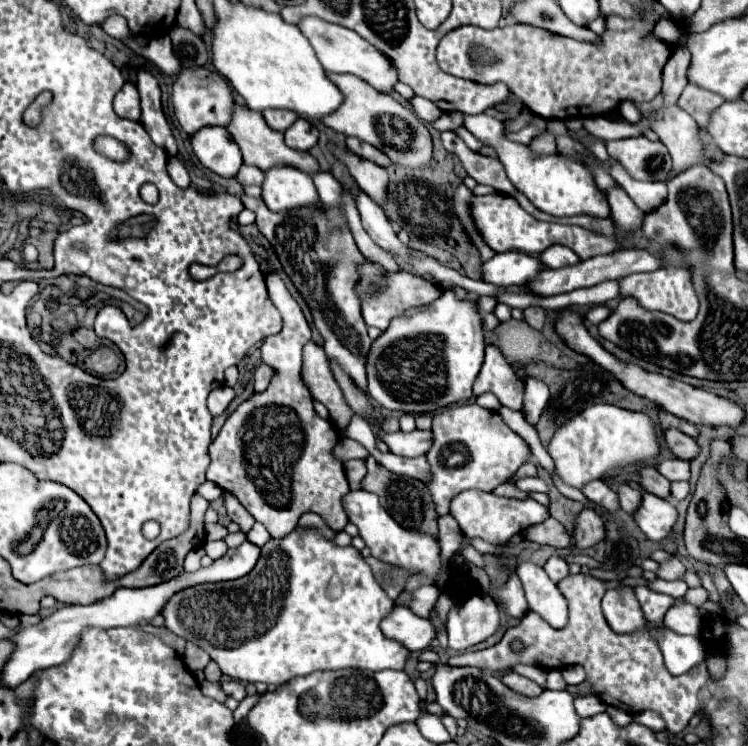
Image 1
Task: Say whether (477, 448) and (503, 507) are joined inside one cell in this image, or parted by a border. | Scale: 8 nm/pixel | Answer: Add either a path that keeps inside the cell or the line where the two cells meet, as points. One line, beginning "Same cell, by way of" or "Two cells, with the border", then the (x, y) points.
Two cells, with the border (449, 513), (451, 501), (457, 495), (460, 495), (462, 492), (473, 489), (481, 490), (484, 492), (491, 491)

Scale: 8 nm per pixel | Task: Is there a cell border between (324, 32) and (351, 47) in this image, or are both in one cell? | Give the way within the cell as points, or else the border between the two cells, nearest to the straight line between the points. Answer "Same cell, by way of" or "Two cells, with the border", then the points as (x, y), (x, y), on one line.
Same cell, by way of (338, 38)

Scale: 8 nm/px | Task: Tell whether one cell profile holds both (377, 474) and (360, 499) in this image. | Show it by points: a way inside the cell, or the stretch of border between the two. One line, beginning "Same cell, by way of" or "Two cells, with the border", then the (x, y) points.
Two cells, with the border (360, 488), (376, 493), (380, 499), (380, 504), (402, 528), (432, 536)

